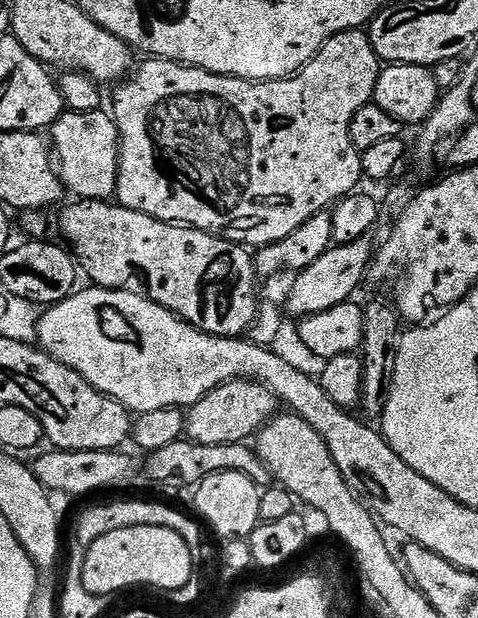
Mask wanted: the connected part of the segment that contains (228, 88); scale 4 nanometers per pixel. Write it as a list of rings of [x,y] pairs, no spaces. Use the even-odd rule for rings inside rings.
[[[365,29],[345,30],[332,36],[320,48],[318,55],[297,74],[278,78],[275,82],[250,82],[247,78],[232,78],[229,74],[213,74],[195,66],[183,66],[180,62],[169,62],[167,58],[147,57],[146,62],[137,63],[136,69],[125,80],[117,83],[114,94],[114,123],[118,126],[118,193],[117,205],[129,210],[139,210],[161,222],[173,222],[203,230],[216,238],[236,242],[247,248],[271,246],[296,232],[300,224],[312,220],[312,216],[329,211],[341,198],[355,193],[358,182],[363,181],[362,155],[352,144],[350,125],[352,116],[360,108],[371,105],[376,92],[376,80],[383,63],[372,48],[372,40]]]

